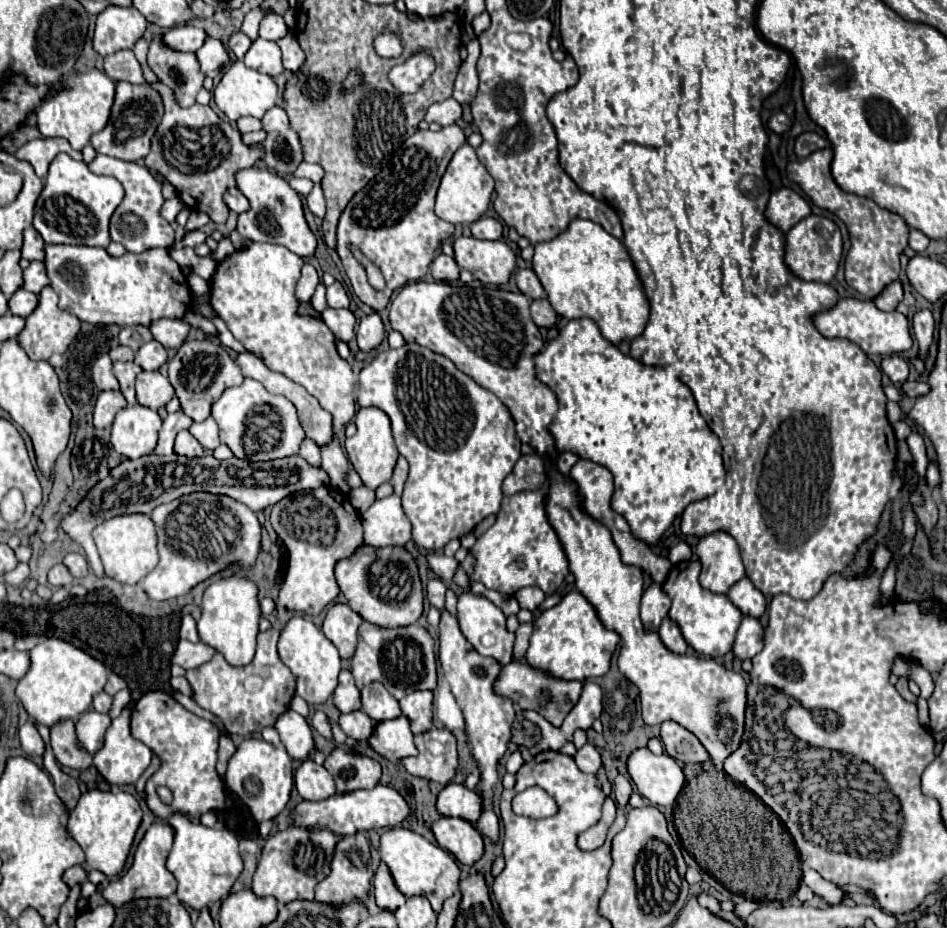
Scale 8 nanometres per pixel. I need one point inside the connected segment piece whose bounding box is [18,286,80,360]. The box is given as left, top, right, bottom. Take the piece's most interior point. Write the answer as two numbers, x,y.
49,330

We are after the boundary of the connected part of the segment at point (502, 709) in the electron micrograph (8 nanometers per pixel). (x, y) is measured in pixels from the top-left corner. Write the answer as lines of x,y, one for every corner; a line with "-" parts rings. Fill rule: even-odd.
446,608
442,610
442,618
440,618
440,626
438,626
438,642
440,642
440,664
444,670
444,678
450,684
450,690
458,702
458,706
464,712
466,718
466,732
470,734
470,746
472,746
472,754
480,764
482,776
480,776
480,794
484,798
484,810
480,820
476,822
476,828
486,834
488,838
492,838
492,842
496,842
498,838
498,816
492,812
490,806
490,798
492,798
492,786
498,780
496,774
496,764
498,760
504,756
508,742
512,740
512,722
514,722
514,704
508,698
500,698
494,694
492,690
492,682
496,680
498,672
500,672
500,664
492,658
484,658
480,656
472,644
468,644
468,640
462,636
460,628
458,628
458,620
456,616
452,616

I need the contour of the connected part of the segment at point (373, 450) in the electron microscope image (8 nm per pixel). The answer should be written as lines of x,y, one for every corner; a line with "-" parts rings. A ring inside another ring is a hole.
360,408
356,414
356,426
356,434
352,438
346,438
346,452
354,470
360,474
364,486
376,490
380,484
390,482
392,470
398,460
398,450
390,430
390,418
380,408

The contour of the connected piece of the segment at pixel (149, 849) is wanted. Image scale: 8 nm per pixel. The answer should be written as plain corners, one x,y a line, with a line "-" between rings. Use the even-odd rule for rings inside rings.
158,822
158,824
150,826
150,830
146,832
146,836
138,844
132,868
124,876
120,876
118,880
112,880
102,890
102,896
114,908
120,908
120,904
128,904
128,900
138,900
138,898
168,898
168,896
172,896
176,892
176,884
178,882
172,876
172,872
168,872
166,866
164,866
166,856
168,856
170,846
172,846
172,834
174,832
172,832
172,828
166,822
-
122,880
132,880
132,882
122,882

